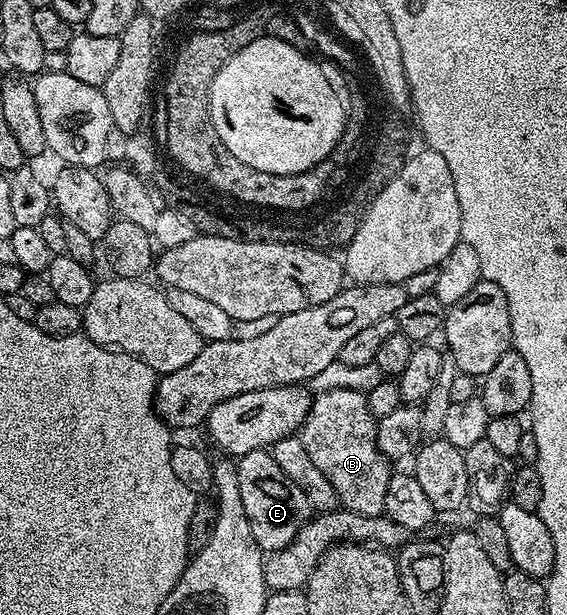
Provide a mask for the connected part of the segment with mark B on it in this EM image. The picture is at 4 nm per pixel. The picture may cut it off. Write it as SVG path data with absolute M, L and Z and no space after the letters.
M339 389L315 394L312 409L298 430L306 455L310 455L318 471L330 479L339 504L352 513L367 517L384 513L386 487L390 487L393 475L388 458L378 449L377 420L368 406L367 393Z

